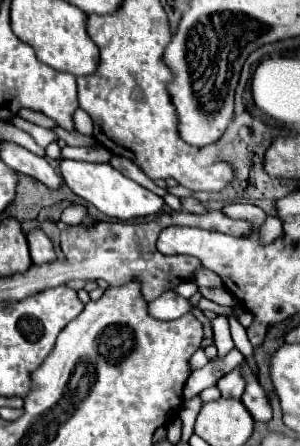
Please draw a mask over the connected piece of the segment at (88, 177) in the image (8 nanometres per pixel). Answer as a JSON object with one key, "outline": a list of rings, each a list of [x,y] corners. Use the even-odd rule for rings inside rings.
{"outline":[[[63,159],[61,161],[61,175],[69,189],[83,197],[85,201],[93,203],[103,215],[113,217],[113,219],[135,219],[135,217],[147,217],[155,215],[163,209],[163,199],[155,195],[153,191],[141,187],[133,179],[121,175],[117,169],[113,169],[109,163],[87,163],[87,161],[73,161],[73,159]]]}

